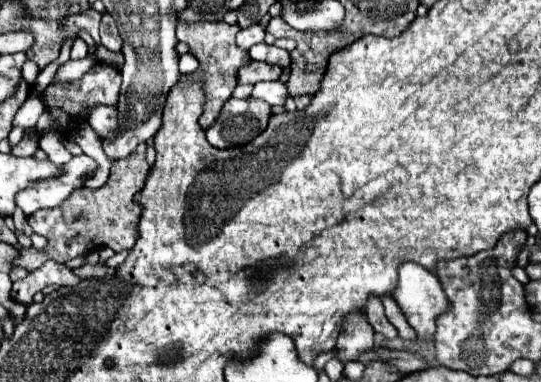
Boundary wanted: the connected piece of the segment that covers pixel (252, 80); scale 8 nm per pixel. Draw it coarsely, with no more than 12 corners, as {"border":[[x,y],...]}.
{"border":[[250,62],[238,72],[240,84],[278,80],[280,66]]}

